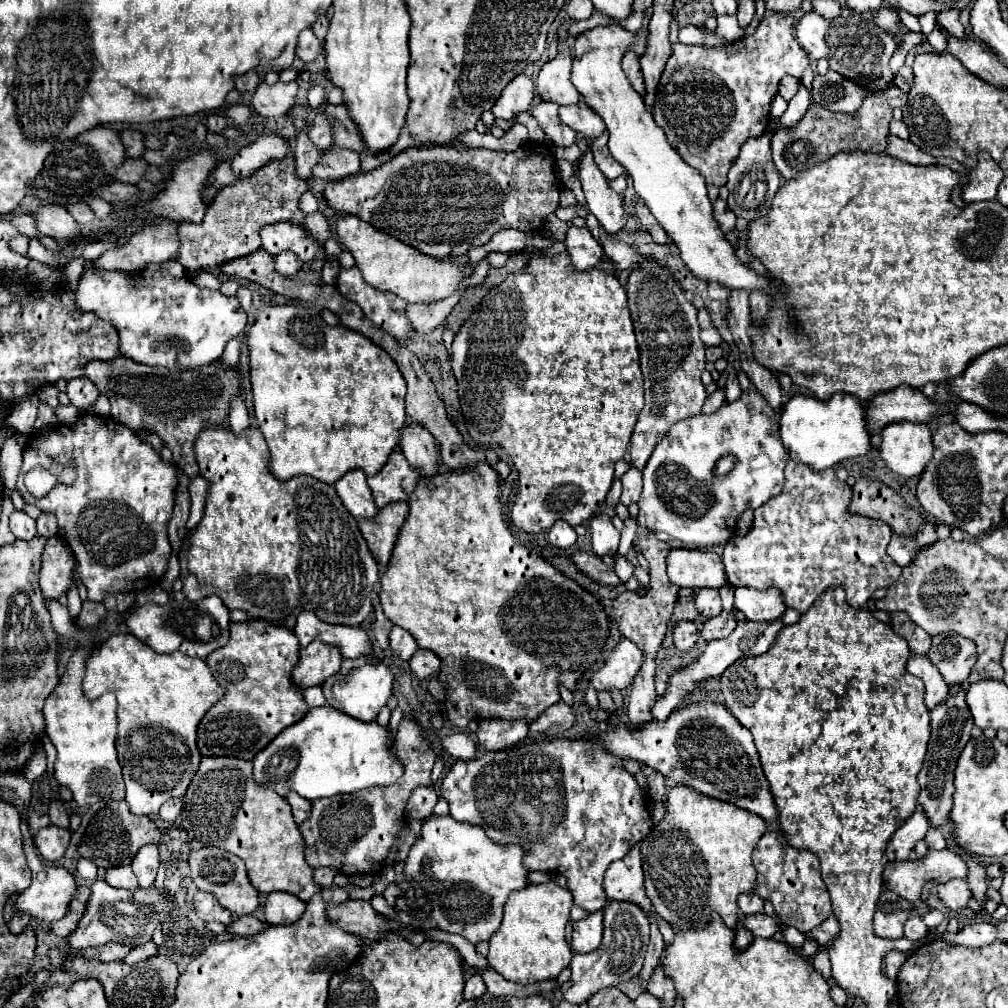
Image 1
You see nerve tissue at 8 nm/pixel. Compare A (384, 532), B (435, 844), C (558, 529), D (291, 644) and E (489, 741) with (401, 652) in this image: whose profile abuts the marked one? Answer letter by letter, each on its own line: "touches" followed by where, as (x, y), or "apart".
A: apart
B: apart
C: apart
D: apart
E: apart

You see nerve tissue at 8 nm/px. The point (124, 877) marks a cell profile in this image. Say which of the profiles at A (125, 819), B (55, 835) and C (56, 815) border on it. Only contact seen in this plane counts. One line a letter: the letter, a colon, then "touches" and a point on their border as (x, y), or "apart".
A: touches (118, 865)
B: apart
C: apart

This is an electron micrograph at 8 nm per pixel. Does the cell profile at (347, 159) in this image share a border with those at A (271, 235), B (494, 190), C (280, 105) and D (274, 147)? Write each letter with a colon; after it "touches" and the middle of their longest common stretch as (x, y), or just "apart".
A: apart
B: touches (343, 178)
C: apart
D: apart

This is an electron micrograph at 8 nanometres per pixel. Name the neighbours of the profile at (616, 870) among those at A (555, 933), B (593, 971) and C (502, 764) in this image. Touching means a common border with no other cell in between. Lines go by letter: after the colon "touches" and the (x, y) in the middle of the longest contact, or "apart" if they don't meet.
A: apart
B: touches (632, 903)
C: touches (608, 867)

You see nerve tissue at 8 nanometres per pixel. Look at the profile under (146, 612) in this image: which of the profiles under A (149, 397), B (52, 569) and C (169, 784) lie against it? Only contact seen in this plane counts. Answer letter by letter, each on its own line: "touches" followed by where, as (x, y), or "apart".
A: apart
B: apart
C: touches (164, 652)

